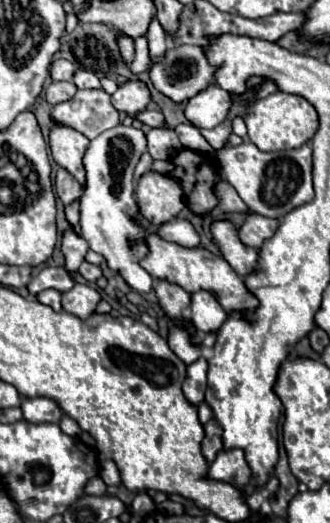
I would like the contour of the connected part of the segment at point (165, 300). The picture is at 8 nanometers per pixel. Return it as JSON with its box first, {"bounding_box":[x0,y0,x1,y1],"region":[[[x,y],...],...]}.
{"bounding_box":[155,280,191,316],"region":[[[157,280],[155,294],[167,316],[179,316],[181,310],[191,304],[191,294],[169,280]]]}

